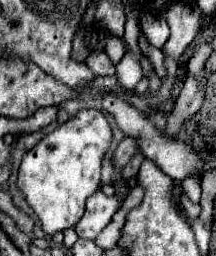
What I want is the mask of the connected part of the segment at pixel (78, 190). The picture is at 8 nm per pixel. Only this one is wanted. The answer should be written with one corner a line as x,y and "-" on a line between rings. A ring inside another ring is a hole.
81,109
75,117
45,135
21,161
17,187
48,235
75,227
85,211
89,195
101,189
101,165
113,141
105,115
97,109

